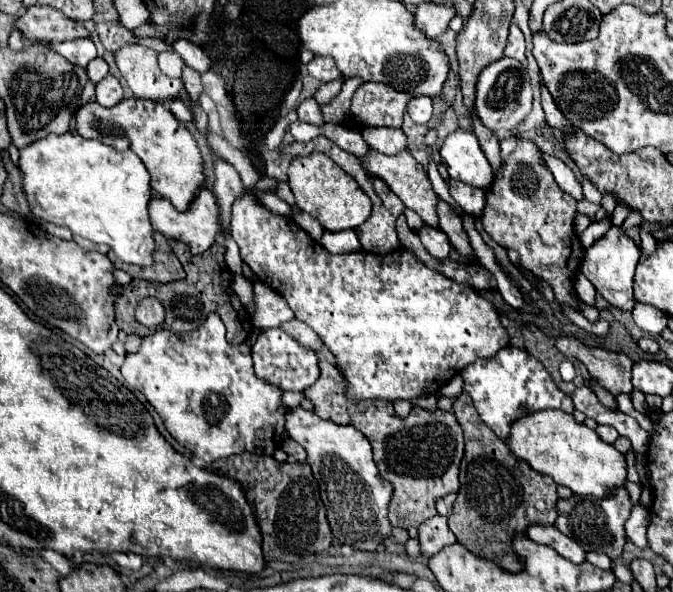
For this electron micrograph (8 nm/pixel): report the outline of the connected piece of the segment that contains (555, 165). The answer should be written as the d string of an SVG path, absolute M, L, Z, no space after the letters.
M543 154L543 160L545 160L547 168L551 170L551 174L555 176L555 182L557 182L567 194L571 194L575 200L581 200L581 198L583 198L583 192L581 192L581 186L579 186L579 182L577 182L575 174L573 174L559 158L555 158L555 156Z

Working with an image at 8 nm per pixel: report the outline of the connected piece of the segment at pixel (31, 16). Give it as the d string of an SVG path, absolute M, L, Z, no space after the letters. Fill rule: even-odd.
M31 6L17 22L15 28L27 36L27 40L43 42L63 42L73 38L85 38L90 34L87 28L75 20L63 16L59 10L49 6Z

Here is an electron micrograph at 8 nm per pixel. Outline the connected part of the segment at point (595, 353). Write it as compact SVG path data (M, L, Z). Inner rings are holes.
M561 336L557 338L557 348L569 356L579 358L587 370L591 380L595 380L599 386L607 388L615 398L619 394L631 396L631 366L633 362L625 354L615 354L603 348L589 348L577 338Z

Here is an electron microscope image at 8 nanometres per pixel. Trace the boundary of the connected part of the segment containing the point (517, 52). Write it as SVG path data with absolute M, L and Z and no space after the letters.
M511 24L509 28L509 42L505 48L505 56L525 64L525 38L523 38L523 32L517 28L517 24Z

